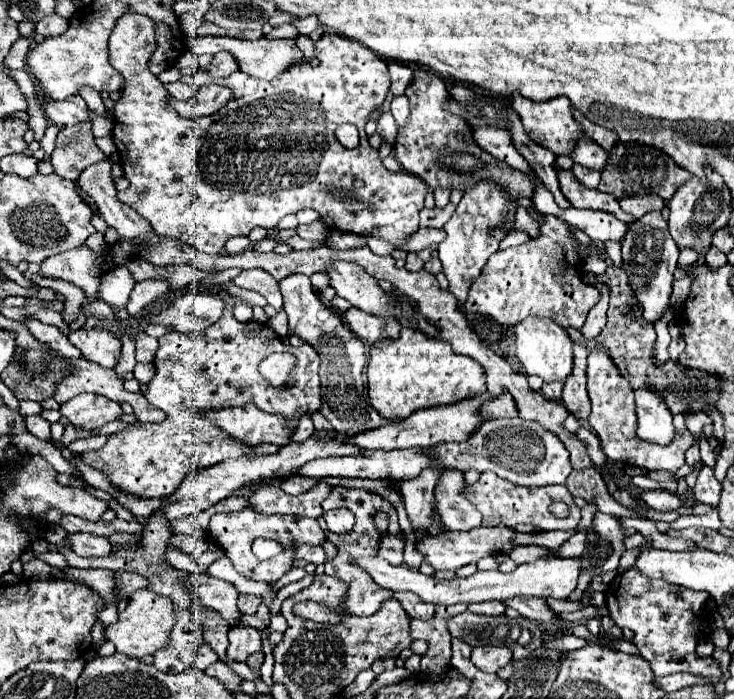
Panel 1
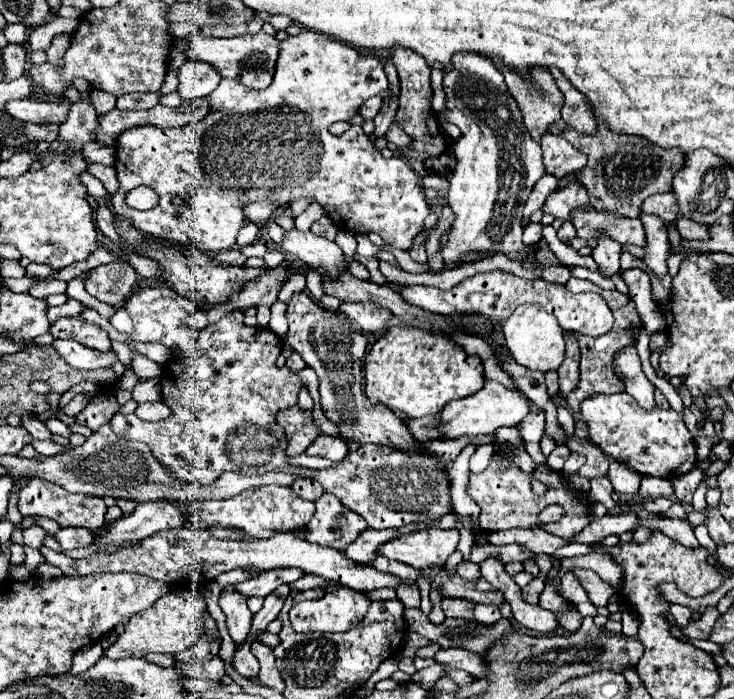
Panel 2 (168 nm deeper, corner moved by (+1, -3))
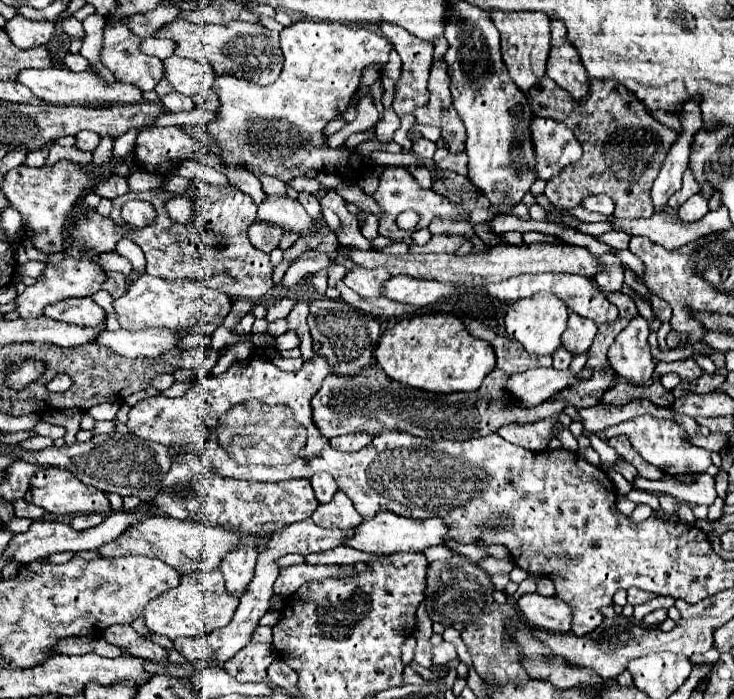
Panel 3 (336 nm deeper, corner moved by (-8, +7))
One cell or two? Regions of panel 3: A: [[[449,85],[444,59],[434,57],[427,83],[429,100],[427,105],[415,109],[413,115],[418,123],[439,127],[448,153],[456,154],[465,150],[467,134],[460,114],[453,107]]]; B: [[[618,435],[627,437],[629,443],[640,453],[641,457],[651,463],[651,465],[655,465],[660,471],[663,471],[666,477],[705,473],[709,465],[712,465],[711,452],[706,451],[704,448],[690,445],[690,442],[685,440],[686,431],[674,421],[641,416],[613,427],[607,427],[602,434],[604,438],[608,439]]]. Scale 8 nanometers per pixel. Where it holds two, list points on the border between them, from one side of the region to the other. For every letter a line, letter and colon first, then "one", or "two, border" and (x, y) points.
A: one
B: one

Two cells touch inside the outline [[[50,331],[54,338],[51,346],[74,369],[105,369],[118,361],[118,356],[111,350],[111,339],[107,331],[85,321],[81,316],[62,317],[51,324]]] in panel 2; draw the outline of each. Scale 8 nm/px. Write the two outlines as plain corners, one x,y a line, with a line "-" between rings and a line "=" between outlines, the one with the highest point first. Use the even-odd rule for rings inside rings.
81,316
62,317
51,324
50,331
54,339
77,341
94,351
112,351
107,331
85,321
=
54,339
51,346
74,369
105,369
110,368
112,364
118,361
118,356
115,355
114,351
94,351
90,347
85,347
85,345
70,339

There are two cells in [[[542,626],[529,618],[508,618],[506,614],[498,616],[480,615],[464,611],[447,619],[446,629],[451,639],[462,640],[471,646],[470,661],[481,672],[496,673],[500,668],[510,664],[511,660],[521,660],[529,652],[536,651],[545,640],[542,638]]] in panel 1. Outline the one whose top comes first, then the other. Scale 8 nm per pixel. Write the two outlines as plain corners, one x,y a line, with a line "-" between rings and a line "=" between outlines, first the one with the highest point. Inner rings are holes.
464,611
453,618
447,619
446,629
450,634
451,639
462,640
471,646
471,649
478,645
486,646
505,646
512,651
515,661
521,660
523,656
529,652
536,651
536,648
541,646
545,640
542,638
542,626
537,621
529,620
529,618
508,618
506,614
498,616
480,615
475,612
=
478,645
471,649
470,661
481,672
496,673
513,660
512,651
505,646

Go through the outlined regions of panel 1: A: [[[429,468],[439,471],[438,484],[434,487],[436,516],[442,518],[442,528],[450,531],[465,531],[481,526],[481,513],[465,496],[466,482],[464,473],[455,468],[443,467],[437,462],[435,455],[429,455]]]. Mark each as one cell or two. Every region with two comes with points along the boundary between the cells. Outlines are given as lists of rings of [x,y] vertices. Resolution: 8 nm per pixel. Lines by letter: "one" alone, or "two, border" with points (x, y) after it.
A: one

